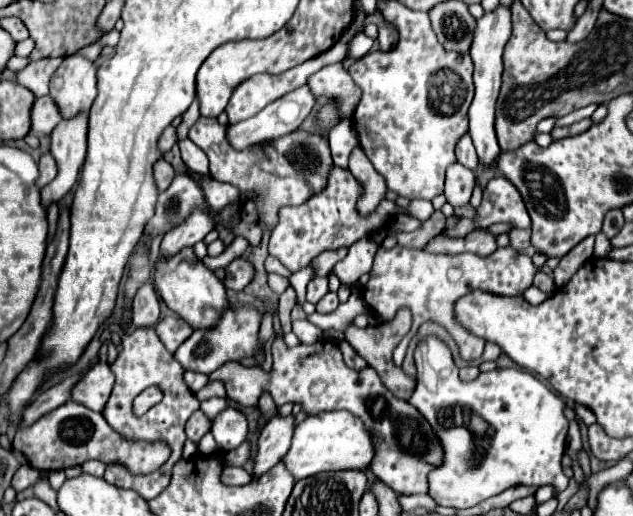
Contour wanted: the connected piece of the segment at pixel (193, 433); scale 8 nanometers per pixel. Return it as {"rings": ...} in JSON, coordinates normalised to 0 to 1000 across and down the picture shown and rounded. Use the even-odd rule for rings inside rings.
{"rings":[[[308,797],[302,808],[299,808],[299,816],[295,816],[295,824],[292,824],[292,843],[295,843],[295,851],[302,851],[305,859],[314,859],[314,851],[330,835],[330,816],[327,816],[327,808],[318,800],[318,797]]]}

